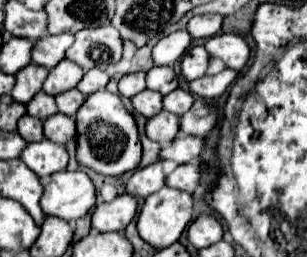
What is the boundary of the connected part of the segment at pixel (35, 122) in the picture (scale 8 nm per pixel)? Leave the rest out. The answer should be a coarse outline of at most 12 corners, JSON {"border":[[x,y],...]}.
{"border":[[24,116],[18,132],[26,142],[40,142],[44,136],[42,120]]}

